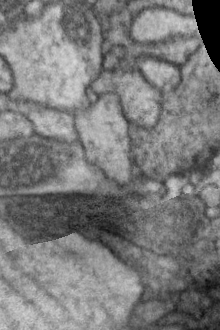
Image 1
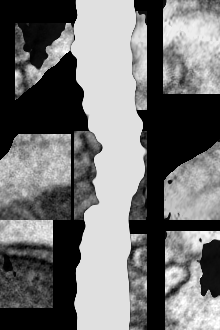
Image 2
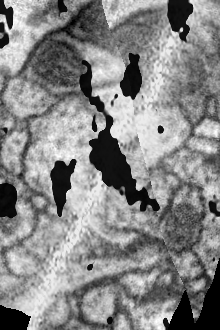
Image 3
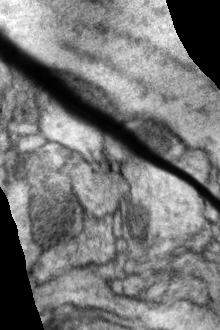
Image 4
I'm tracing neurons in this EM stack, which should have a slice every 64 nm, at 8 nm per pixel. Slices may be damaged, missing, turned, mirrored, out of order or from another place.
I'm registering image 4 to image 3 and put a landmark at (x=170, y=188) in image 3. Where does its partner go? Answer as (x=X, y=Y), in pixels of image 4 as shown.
(x=68, y=177)

